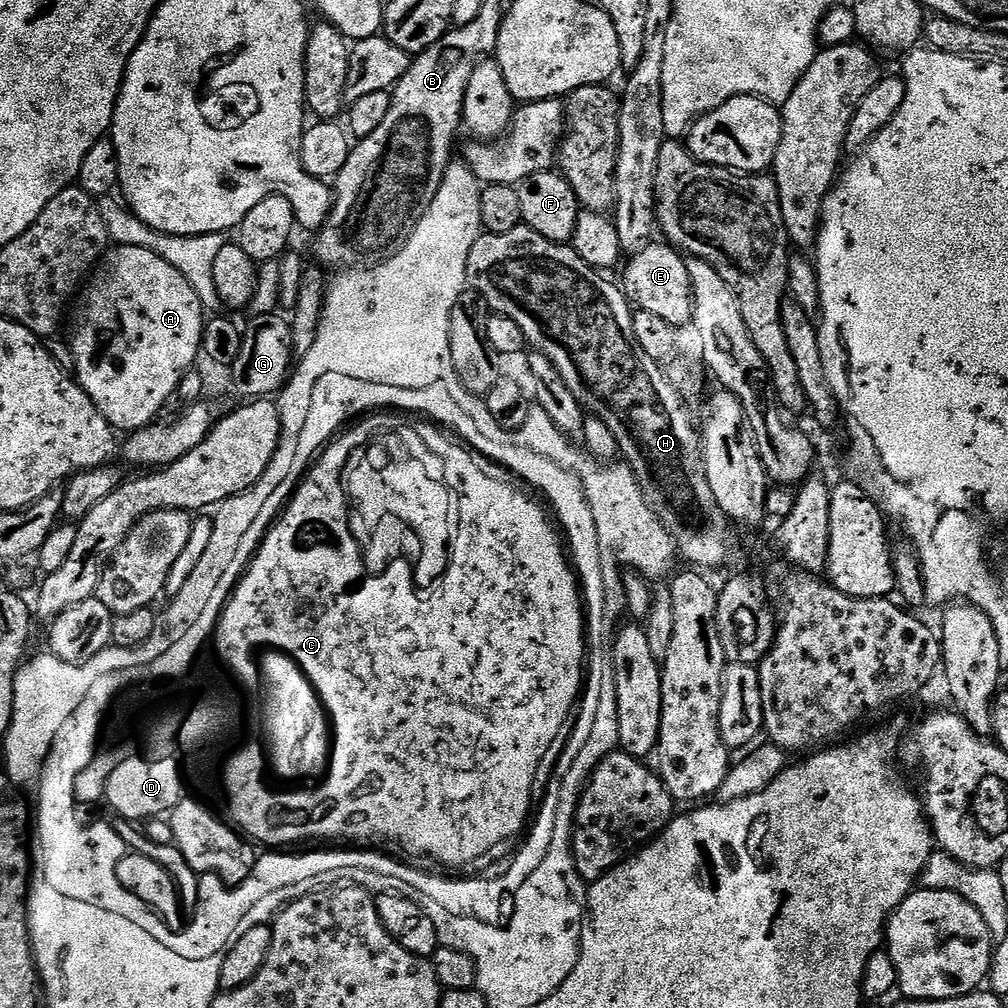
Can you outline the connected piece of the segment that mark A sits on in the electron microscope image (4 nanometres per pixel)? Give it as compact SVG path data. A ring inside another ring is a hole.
M138 246L109 247L108 251L104 254L103 260L100 261L95 271L91 273L90 279L87 281L79 300L75 305L75 308L77 307L76 317L72 320L72 340L70 339L75 379L78 381L80 387L83 388L84 393L96 403L96 408L108 419L108 423L112 425L113 429L119 430L121 433L124 431L124 434L131 434L136 429L144 428L147 424L153 423L159 417L156 415L167 406L168 399L171 401L175 397L176 390L179 383L182 382L185 373L195 365L192 363L195 362L196 355L198 357L201 355L204 342L206 309L201 304L194 286L190 286L190 282L186 282L186 278L182 278L182 274L178 274L178 270L174 270L174 266L170 266L170 262L166 262L158 254L154 254L150 250L139 248Z

